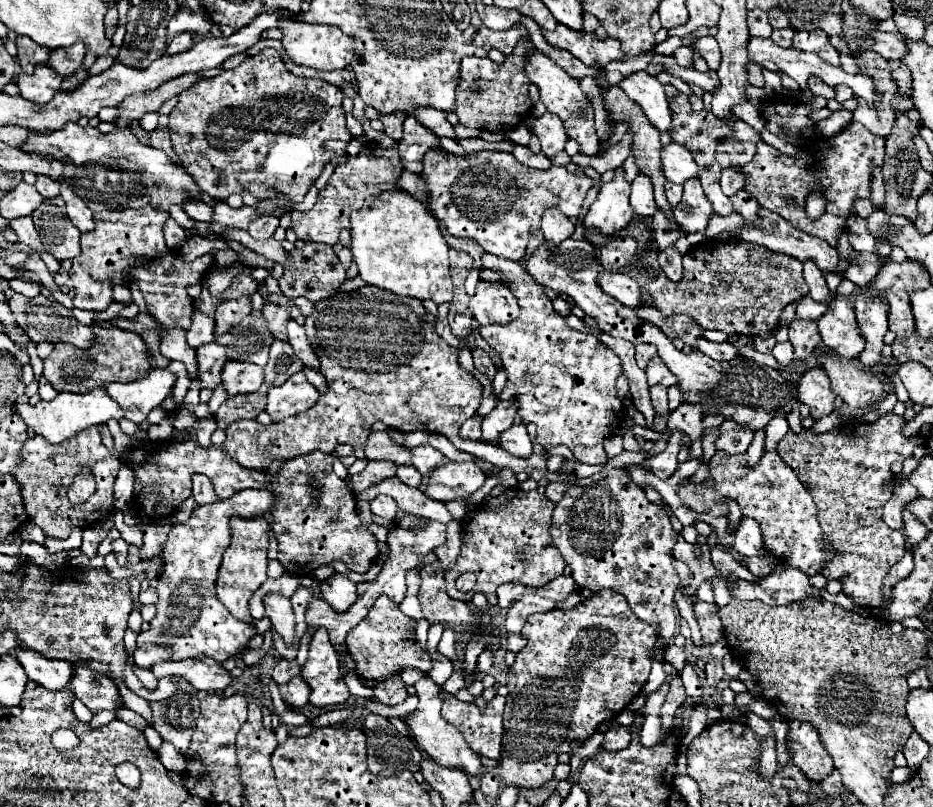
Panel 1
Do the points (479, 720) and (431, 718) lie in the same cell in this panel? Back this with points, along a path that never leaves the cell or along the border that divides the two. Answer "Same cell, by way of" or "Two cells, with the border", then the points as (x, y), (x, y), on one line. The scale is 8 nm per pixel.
Two cells, with the border (442, 689), (439, 695), (442, 699), (441, 713), (443, 719), (454, 725), (462, 733), (469, 747), (472, 747), (473, 751), (481, 754), (484, 758)

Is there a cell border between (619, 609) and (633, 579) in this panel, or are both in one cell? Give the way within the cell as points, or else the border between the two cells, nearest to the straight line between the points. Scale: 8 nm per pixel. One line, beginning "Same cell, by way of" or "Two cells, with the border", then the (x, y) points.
Two cells, with the border (594, 594), (597, 591), (611, 590), (624, 595), (629, 600), (633, 613), (639, 619), (649, 623), (656, 631), (659, 643)

